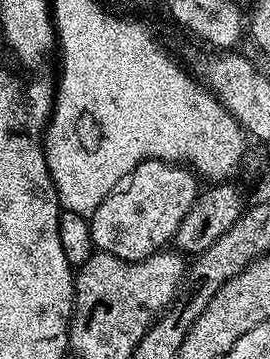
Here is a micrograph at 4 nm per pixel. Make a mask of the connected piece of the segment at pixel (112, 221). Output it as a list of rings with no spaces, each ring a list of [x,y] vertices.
[[[148,159],[113,186],[113,192],[88,216],[93,246],[134,263],[156,255],[174,238],[199,194],[198,176],[188,166]]]

